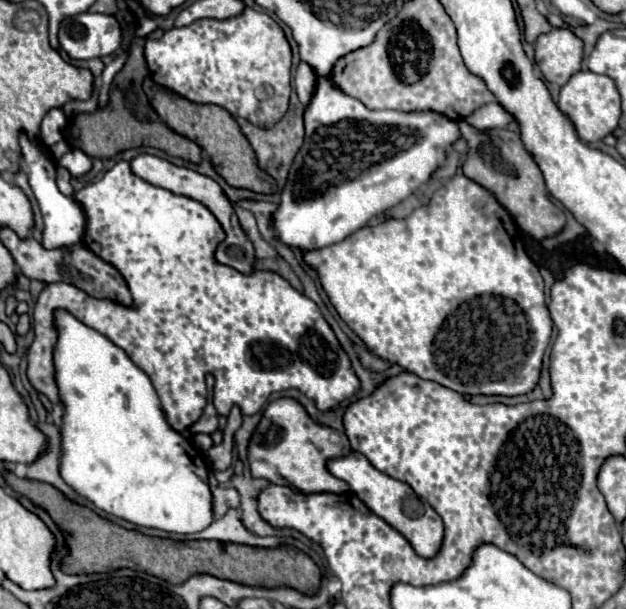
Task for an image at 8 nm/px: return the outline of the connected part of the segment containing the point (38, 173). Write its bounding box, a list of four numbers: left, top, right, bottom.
[20,135,86,249]

